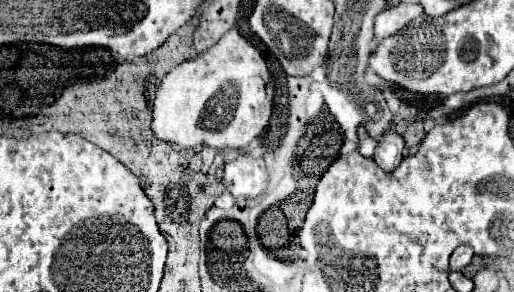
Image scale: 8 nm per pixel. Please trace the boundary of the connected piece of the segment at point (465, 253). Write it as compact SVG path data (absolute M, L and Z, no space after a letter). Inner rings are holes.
M464 244L464 246L458 246L458 248L452 252L452 256L450 256L450 270L460 272L464 266L470 264L472 256L474 256L474 250L472 250L470 246L466 246L466 244Z

